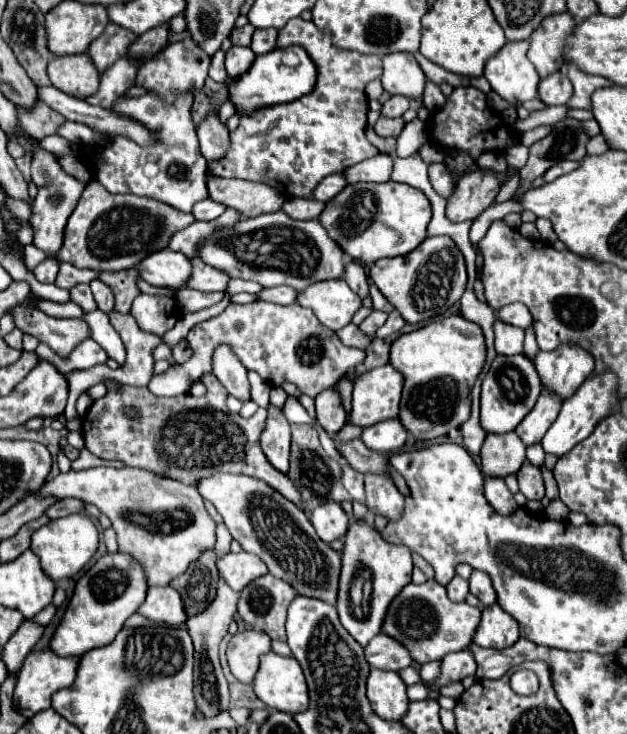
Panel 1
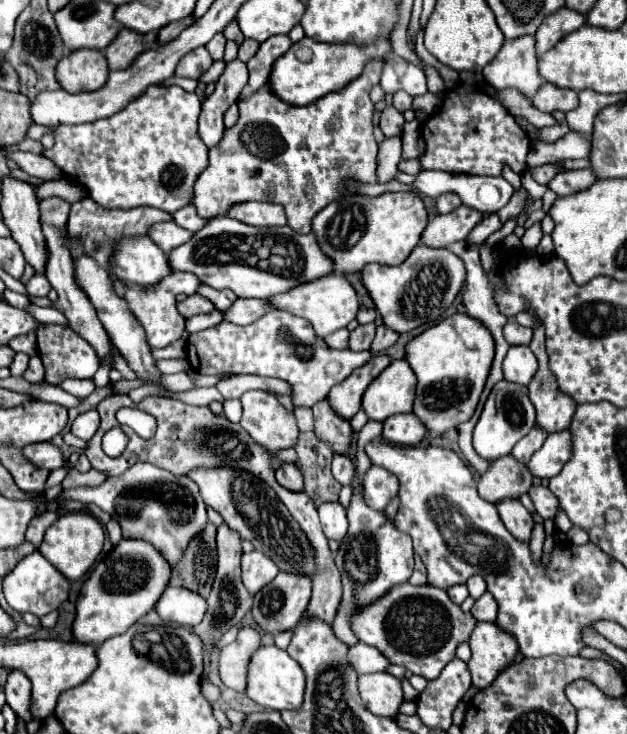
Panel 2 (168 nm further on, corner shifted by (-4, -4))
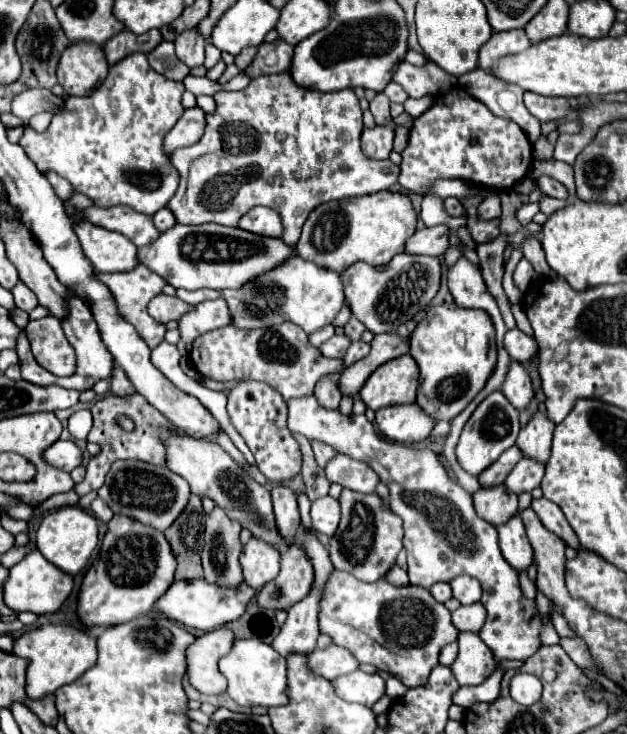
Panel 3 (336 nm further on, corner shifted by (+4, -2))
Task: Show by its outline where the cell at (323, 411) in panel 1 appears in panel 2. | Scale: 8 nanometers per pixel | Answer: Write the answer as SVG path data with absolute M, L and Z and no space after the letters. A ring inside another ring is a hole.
M376 356L370 362L366 362L364 366L356 368L346 380L342 380L340 384L336 384L330 394L328 400L332 404L332 408L344 416L346 420L350 420L358 410L360 410L360 402L362 396L368 388L368 384L390 364L390 356Z

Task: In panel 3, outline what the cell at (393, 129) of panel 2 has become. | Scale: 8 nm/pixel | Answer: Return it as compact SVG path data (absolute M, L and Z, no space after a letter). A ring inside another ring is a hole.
M382 92L376 94L376 98L370 102L370 112L374 114L376 124L380 124L380 126L394 124L392 116L390 116L390 100L386 98L386 94L382 94Z

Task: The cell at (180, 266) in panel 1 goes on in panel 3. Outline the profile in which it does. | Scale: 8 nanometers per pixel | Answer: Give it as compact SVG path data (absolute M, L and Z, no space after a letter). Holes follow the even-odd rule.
M90 222L74 226L74 232L96 272L128 272L140 264L138 248L124 234L92 226Z

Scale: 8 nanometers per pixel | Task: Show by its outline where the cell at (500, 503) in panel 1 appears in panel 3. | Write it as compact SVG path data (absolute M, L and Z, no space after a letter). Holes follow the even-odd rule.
M518 514L504 522L504 526L498 526L498 538L504 558L516 570L526 570L532 562L532 546L528 542L524 522L520 520Z

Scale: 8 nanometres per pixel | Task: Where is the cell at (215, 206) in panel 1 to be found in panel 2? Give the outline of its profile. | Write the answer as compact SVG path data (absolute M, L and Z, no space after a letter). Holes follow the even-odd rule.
M188 204L188 206L180 208L178 212L174 212L172 218L174 218L174 222L176 222L180 228L190 230L190 232L200 230L200 228L208 222L208 220L200 220L200 218L196 216L196 208L192 208L192 204Z

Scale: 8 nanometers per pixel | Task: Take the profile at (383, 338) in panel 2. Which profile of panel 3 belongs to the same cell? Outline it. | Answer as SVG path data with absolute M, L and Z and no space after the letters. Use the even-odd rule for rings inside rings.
M352 342L352 346L348 348L348 352L344 354L344 366L350 366L350 364L354 364L356 360L360 360L360 358L364 358L364 356L368 356L368 352L370 352L370 344L366 344L366 342Z

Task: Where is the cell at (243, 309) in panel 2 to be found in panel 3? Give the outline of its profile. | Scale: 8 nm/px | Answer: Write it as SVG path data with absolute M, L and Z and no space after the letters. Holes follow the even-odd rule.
M224 298L198 304L192 312L188 312L180 318L180 342L178 342L180 354L182 356L188 354L192 340L196 336L200 336L208 330L228 326L228 324L232 324L232 314L228 314L228 304L224 302Z

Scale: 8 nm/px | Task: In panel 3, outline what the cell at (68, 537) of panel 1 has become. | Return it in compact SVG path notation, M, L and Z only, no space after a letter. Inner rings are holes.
M64 506L58 510L50 510L42 518L42 524L36 532L36 546L44 554L44 558L72 576L76 576L88 564L96 544L98 544L96 518L80 506Z

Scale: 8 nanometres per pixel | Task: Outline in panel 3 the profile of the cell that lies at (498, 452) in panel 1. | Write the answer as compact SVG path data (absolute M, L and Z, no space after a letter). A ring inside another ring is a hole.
M504 484L490 488L480 486L472 498L476 514L494 526L504 524L518 512L518 496L508 494L508 490L504 490Z

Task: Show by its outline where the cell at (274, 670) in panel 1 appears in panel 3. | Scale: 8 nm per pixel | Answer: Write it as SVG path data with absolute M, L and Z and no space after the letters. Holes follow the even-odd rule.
M258 638L236 640L230 654L220 660L220 672L228 678L228 696L240 706L284 706L288 704L288 668L270 644Z

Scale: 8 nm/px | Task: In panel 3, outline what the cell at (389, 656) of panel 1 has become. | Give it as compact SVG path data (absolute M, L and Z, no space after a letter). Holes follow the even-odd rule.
M332 644L324 650L316 648L308 656L308 664L318 676L328 678L328 680L350 674L350 672L358 670L358 666L360 666L356 662L356 658L352 658L352 654L348 654L348 650L344 650L342 646L336 646L336 644Z

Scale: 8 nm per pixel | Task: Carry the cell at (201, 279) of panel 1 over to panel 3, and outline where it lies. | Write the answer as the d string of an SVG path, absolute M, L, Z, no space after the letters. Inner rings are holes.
M136 266L132 272L118 272L118 274L98 274L98 278L112 290L114 298L116 298L116 304L118 304L118 310L120 314L130 322L134 324L134 328L138 330L138 334L146 340L148 348L156 348L162 340L164 340L164 334L166 334L166 326L162 322L156 322L150 314L148 314L148 302L150 298L162 294L162 288L168 284L164 282L164 278L160 278L158 274L152 274L152 270L148 270L146 266Z

